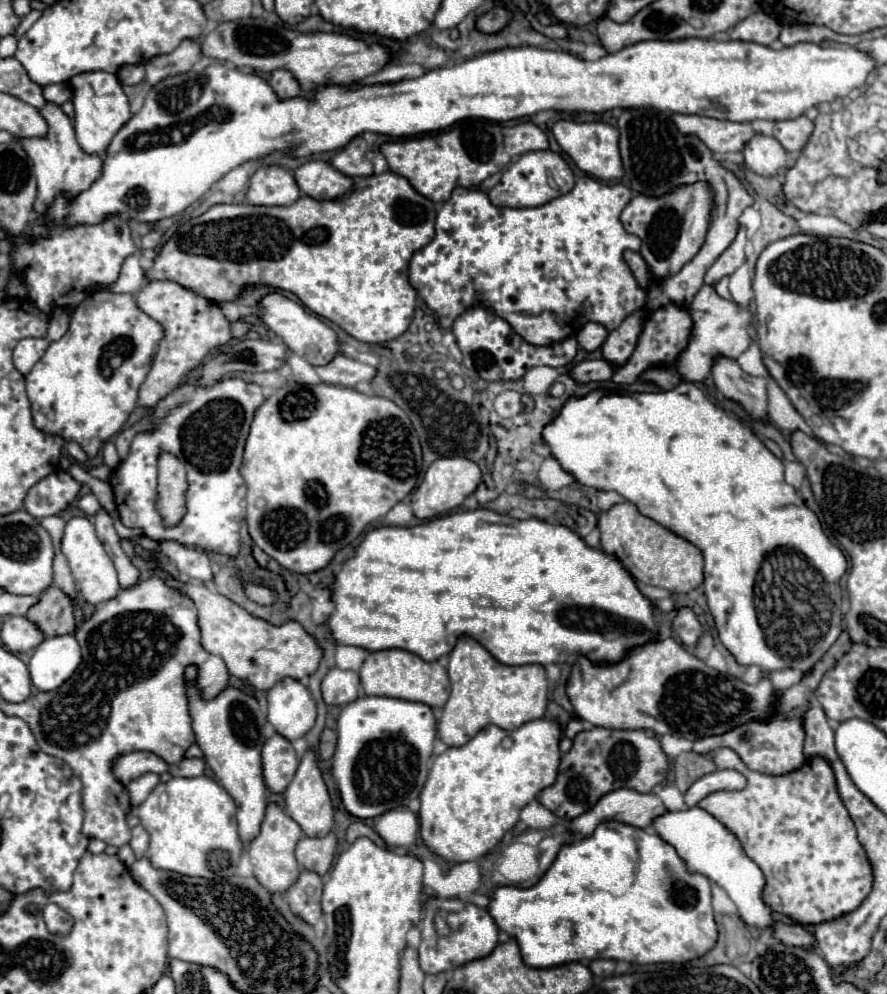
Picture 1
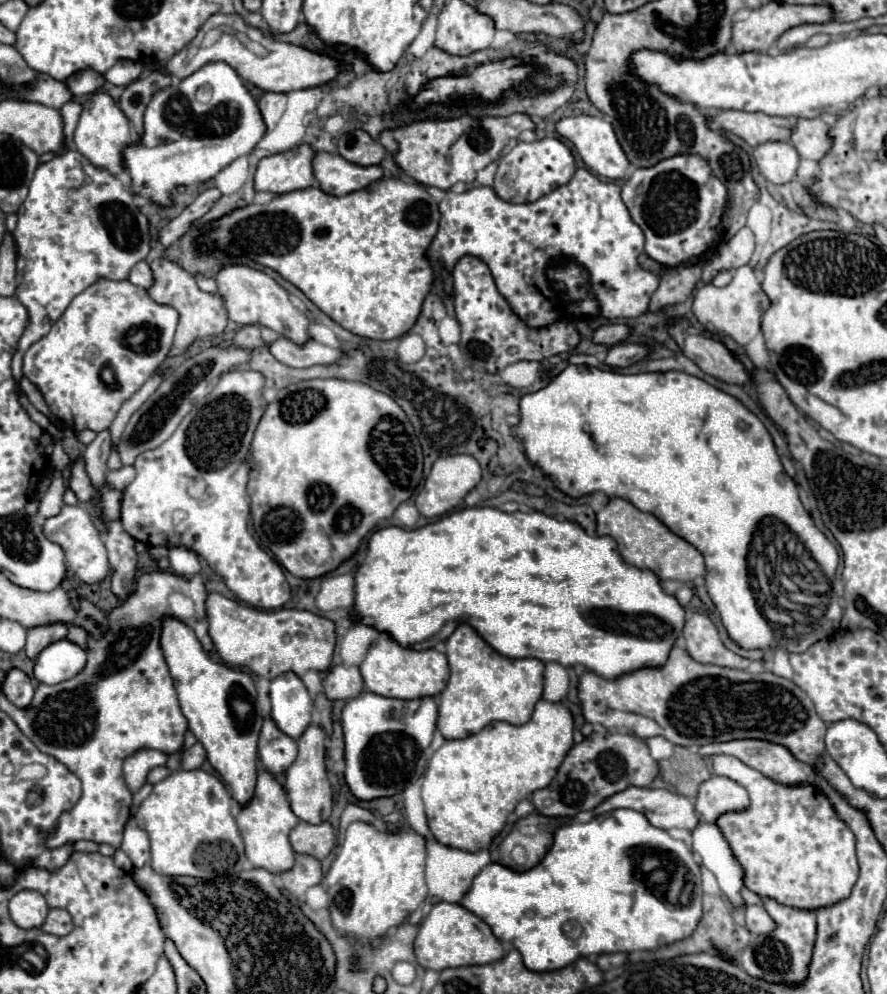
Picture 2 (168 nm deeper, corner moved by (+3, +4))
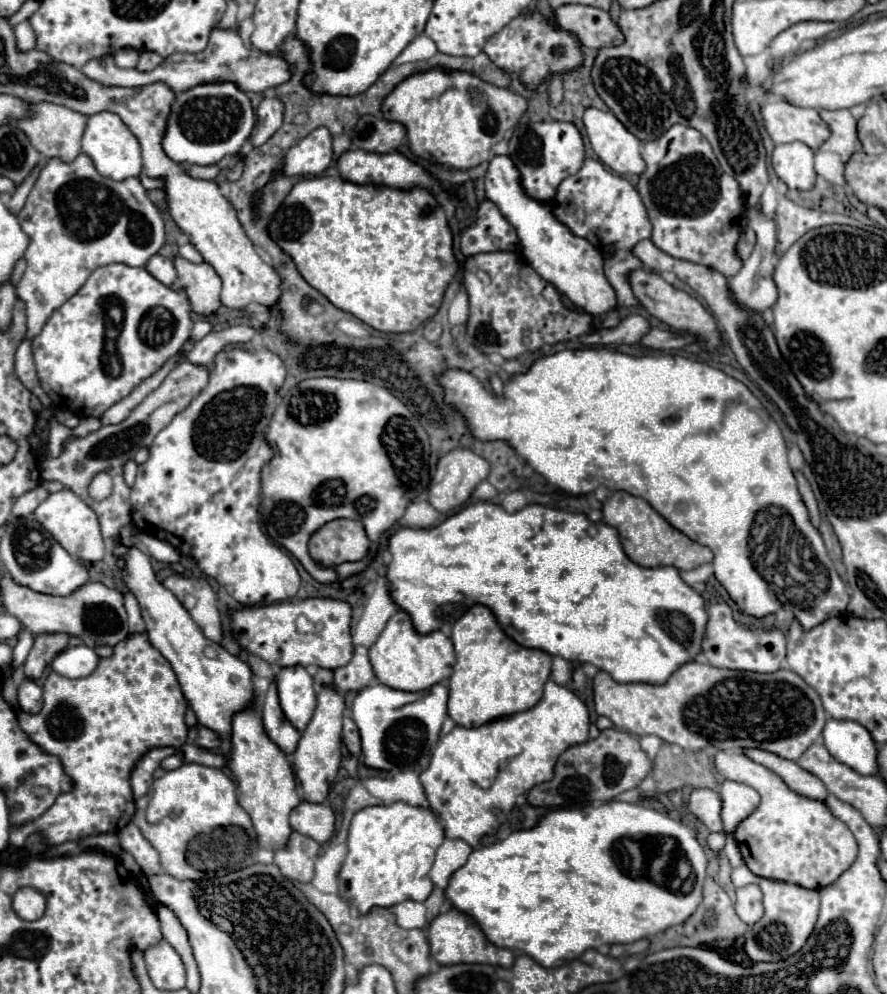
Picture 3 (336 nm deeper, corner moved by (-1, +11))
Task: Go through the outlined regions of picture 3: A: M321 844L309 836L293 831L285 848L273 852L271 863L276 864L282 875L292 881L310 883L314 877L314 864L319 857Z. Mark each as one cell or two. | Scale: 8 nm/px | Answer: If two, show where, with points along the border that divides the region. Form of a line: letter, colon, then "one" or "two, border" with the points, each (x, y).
A: one

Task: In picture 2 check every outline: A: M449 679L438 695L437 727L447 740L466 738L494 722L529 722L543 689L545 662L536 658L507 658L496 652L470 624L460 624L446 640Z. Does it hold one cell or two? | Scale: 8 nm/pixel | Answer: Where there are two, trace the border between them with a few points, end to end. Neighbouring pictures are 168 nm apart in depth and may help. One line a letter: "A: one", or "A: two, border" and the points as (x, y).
A: one

